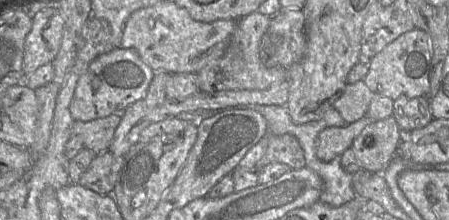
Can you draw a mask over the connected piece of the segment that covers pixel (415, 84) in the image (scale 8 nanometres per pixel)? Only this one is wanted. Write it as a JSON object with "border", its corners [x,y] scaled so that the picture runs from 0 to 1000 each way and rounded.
{"border":[[[920,127],[891,155],[829,259],[820,282],[820,327],[808,368],[833,427],[860,436],[873,455],[891,436],[911,445],[951,436],[960,250],[955,159],[940,132]]]}

